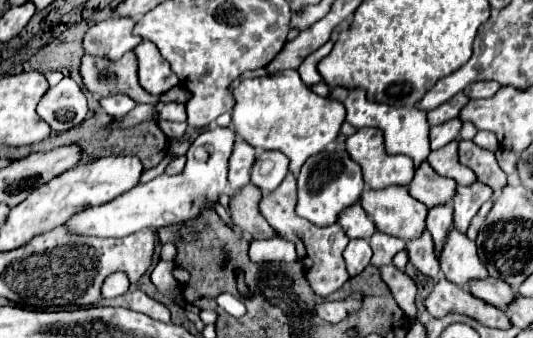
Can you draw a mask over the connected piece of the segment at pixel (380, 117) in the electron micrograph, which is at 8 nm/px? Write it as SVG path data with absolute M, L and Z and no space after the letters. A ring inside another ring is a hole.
M333 88L331 98L341 100L345 104L347 122L351 126L355 126L355 128L367 128L367 126L381 128L385 132L385 148L387 148L387 154L407 154L407 156L413 158L415 168L419 168L419 164L423 164L427 160L431 148L429 148L429 124L427 124L427 116L425 116L423 110L403 108L403 106L397 110L393 106L387 106L387 104L369 102L365 98L363 88L353 88L353 90Z

